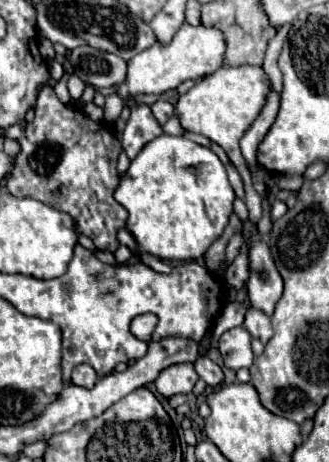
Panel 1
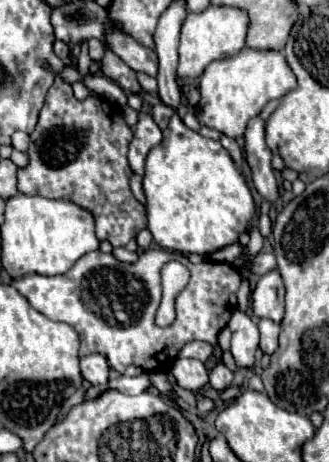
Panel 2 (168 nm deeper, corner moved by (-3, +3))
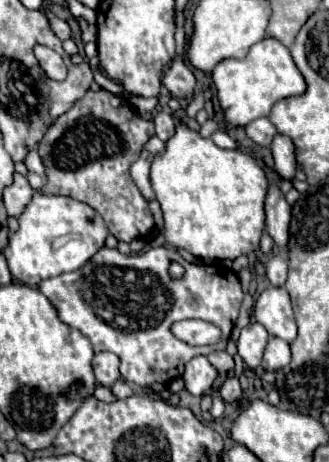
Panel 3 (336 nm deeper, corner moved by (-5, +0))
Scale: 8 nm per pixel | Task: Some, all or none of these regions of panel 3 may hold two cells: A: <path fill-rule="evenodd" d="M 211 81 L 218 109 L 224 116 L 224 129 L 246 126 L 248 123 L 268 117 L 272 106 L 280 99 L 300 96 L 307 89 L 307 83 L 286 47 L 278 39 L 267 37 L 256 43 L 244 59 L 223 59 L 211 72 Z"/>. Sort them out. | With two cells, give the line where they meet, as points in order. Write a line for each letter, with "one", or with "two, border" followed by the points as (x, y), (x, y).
A: one

